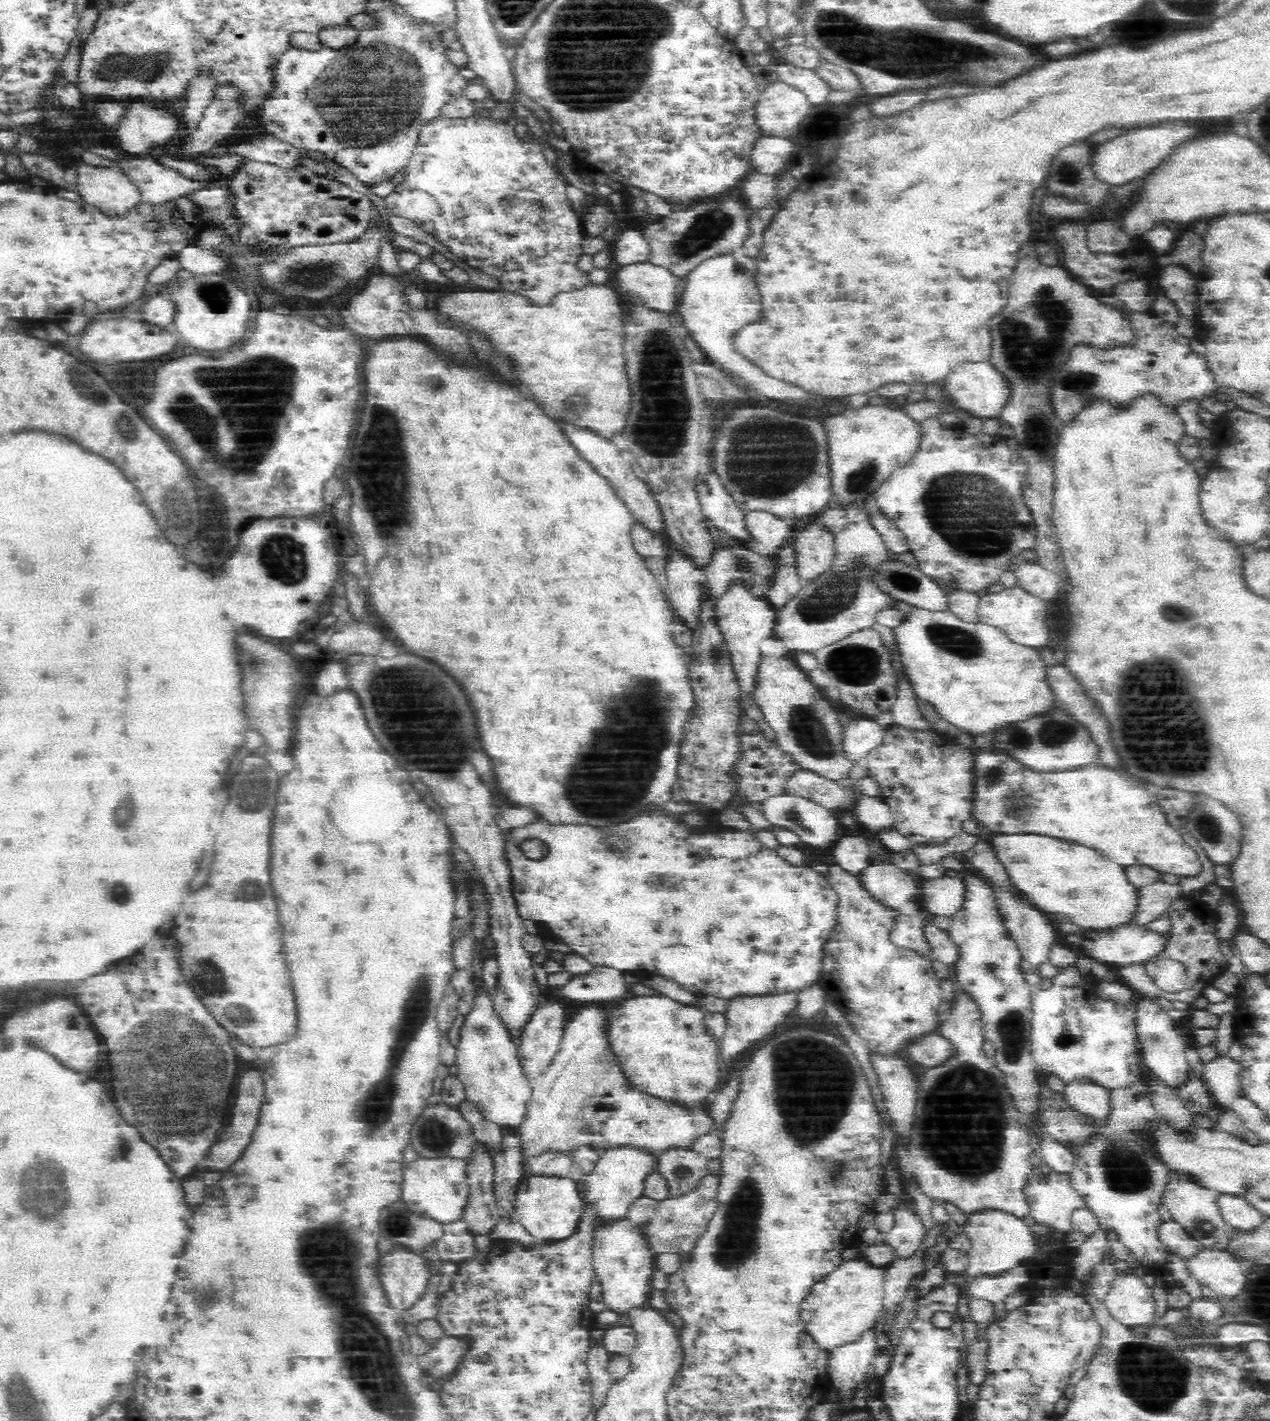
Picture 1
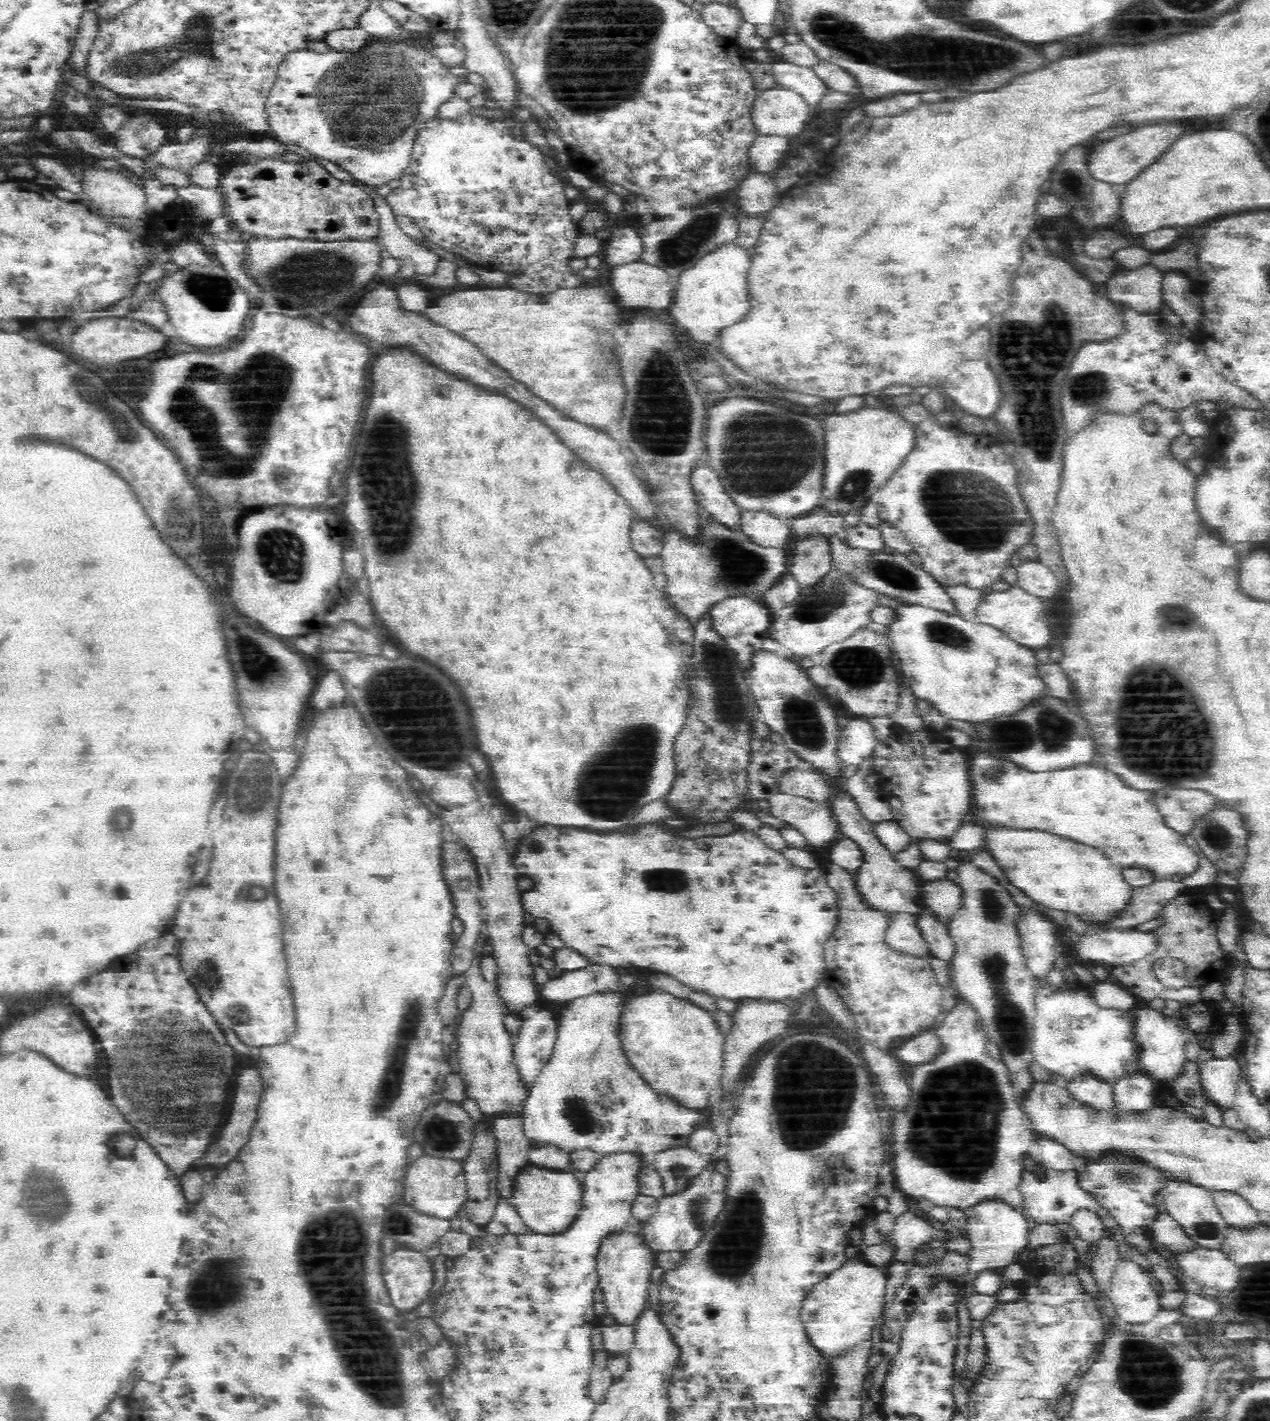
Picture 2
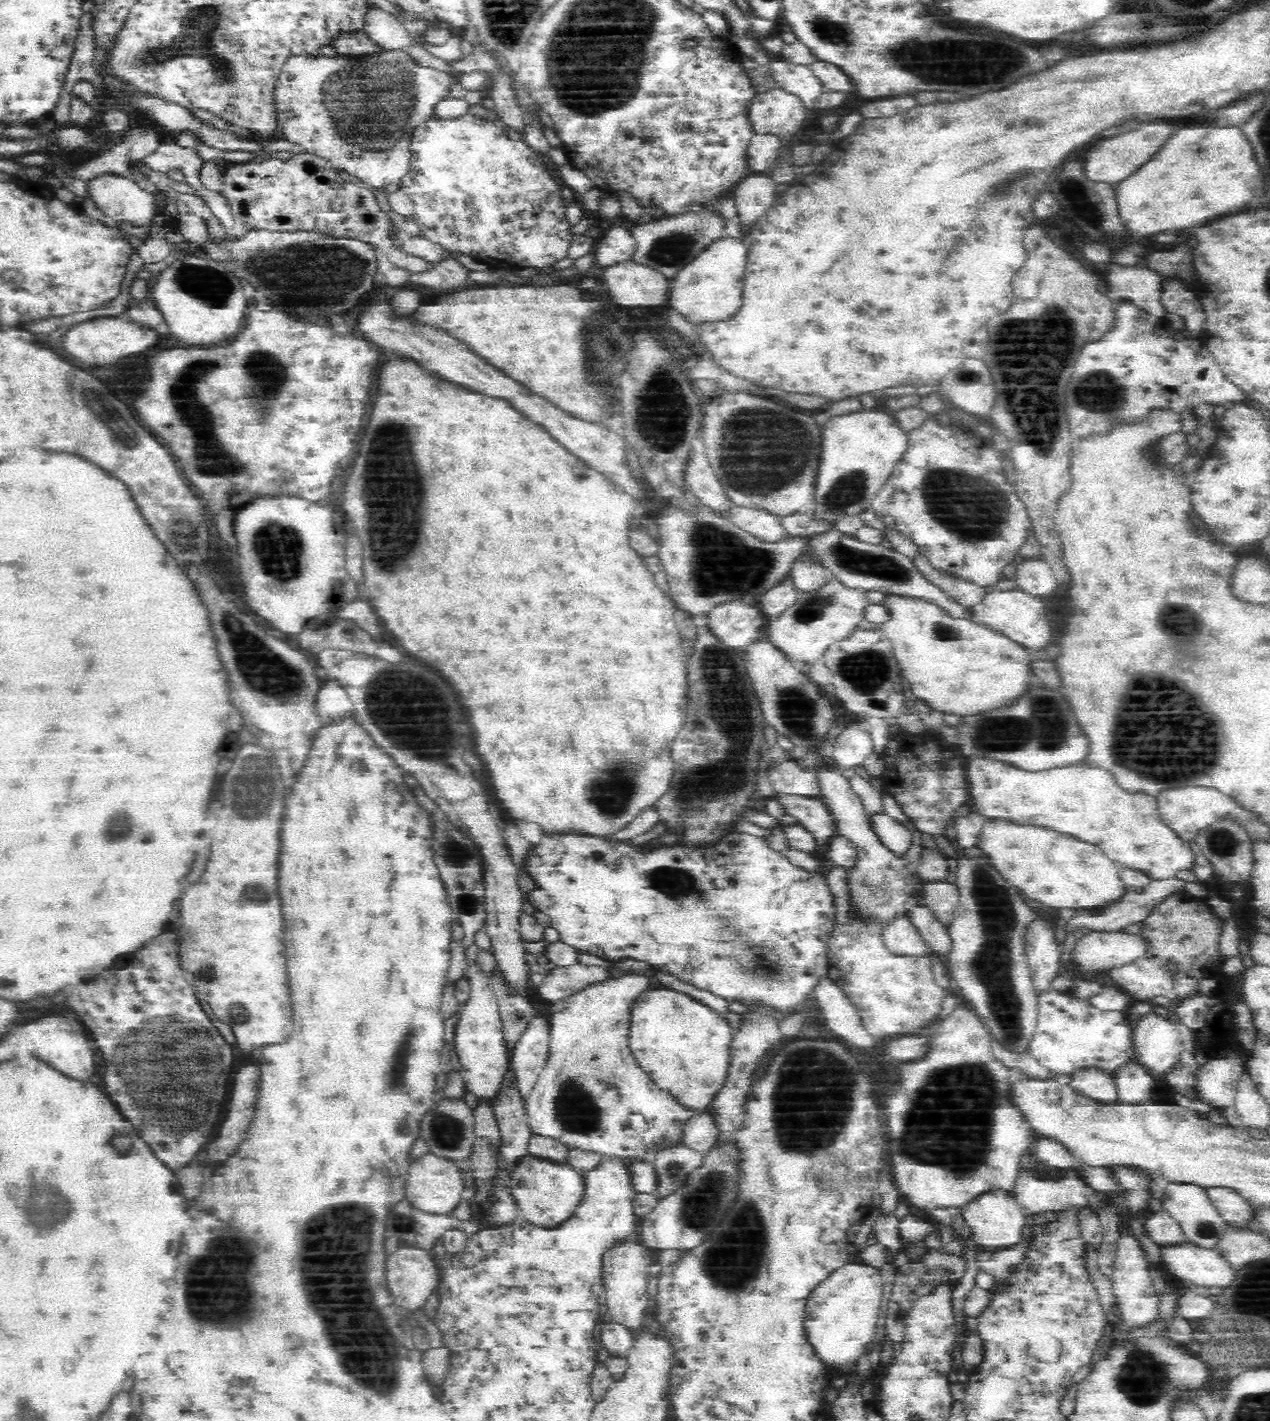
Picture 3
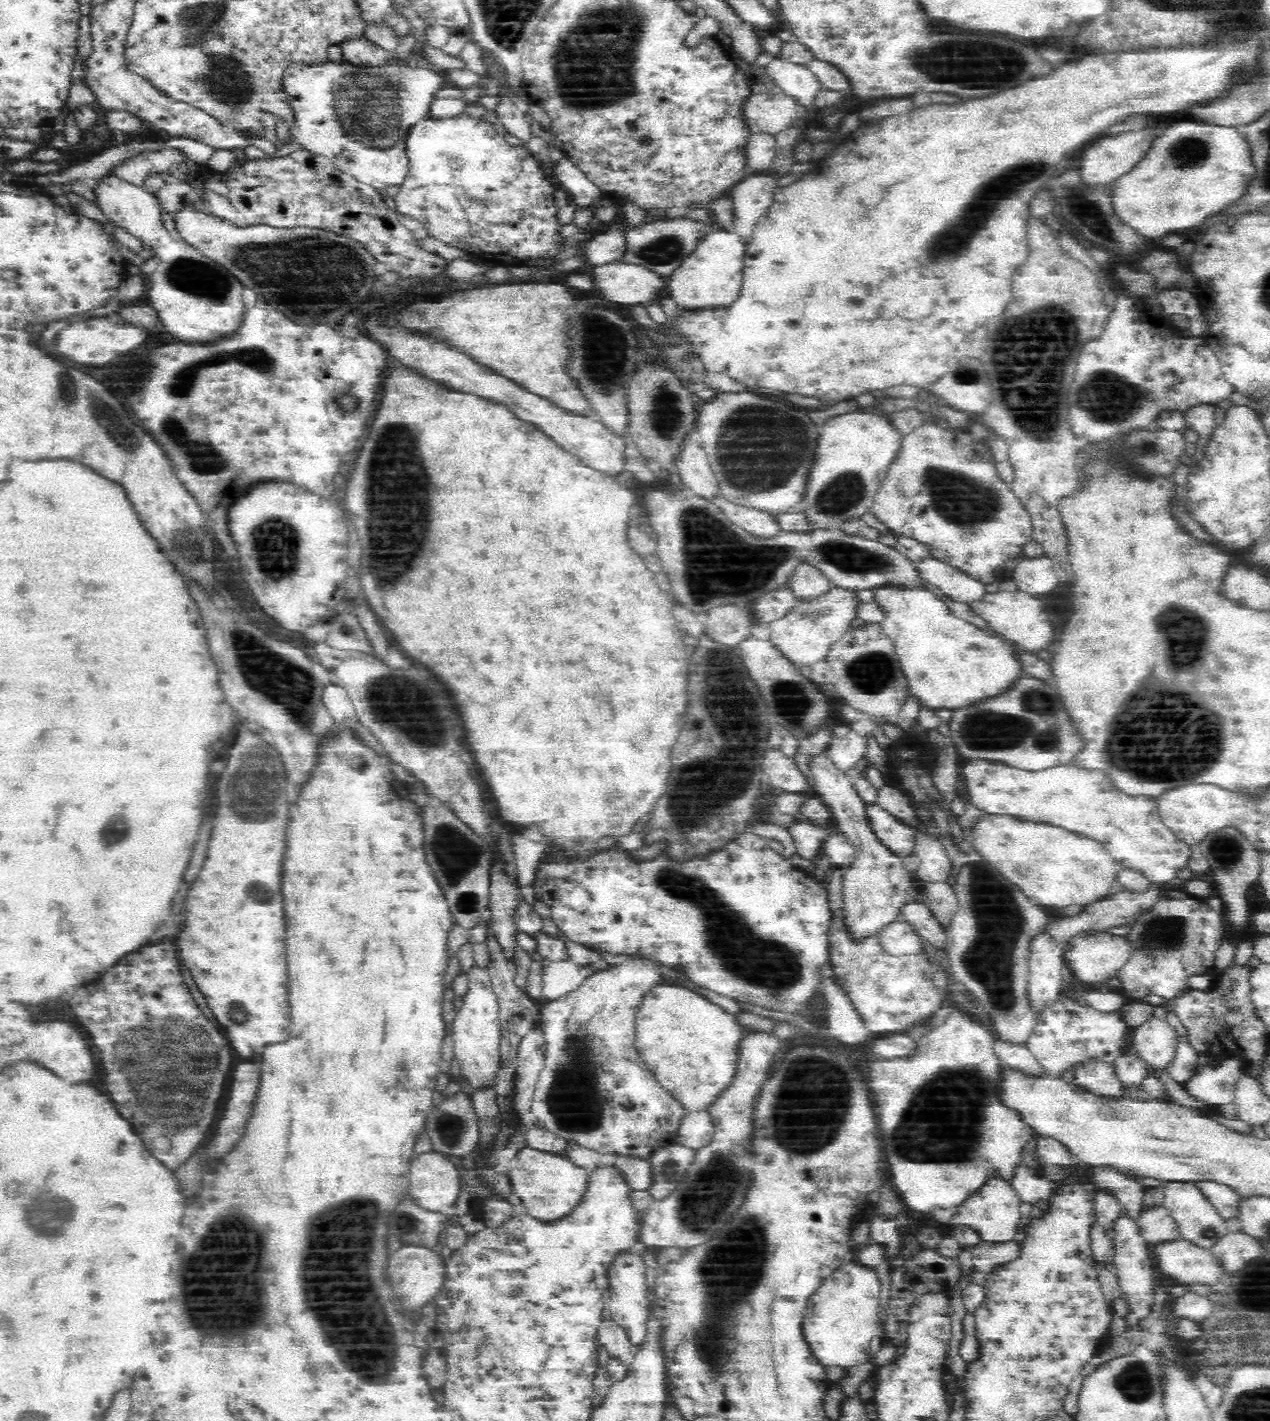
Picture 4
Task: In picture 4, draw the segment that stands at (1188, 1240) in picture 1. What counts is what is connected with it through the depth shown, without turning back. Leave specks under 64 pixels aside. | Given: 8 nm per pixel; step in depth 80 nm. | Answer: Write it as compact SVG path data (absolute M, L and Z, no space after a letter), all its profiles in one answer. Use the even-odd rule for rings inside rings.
M1163 1207L1145 1210L1137 1225L1148 1244L1157 1245L1183 1239L1179 1226Z

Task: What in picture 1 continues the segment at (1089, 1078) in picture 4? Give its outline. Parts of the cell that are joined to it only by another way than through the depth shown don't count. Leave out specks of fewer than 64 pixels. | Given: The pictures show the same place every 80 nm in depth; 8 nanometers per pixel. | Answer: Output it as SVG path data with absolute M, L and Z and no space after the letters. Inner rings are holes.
M1075 1081L1066 1085L1062 1096L1067 1103L1064 1110L1080 1116L1086 1125L1104 1126L1111 1112L1111 1092L1088 1081Z

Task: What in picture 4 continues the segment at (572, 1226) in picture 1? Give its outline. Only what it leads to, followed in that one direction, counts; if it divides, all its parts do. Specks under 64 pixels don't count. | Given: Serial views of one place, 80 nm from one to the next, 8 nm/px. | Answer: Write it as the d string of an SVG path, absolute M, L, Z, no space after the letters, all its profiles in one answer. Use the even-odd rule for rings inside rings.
M524 1148L512 1160L508 1180L513 1195L525 1207L525 1213L533 1221L552 1224L569 1217L580 1204L588 1184L591 1170L578 1168L564 1156Z

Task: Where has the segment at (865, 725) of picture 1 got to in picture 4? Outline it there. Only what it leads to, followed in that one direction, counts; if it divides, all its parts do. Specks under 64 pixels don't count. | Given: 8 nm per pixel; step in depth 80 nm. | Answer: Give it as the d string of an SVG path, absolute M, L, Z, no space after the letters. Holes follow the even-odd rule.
M845 728L829 738L826 755L841 771L853 771L853 767L864 760L868 748L868 738L860 736L856 730Z

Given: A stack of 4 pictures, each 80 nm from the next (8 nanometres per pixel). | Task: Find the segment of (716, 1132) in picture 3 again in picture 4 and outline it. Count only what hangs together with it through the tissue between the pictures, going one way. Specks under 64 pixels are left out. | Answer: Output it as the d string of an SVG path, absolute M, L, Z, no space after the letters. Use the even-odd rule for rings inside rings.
M692 1111L683 1120L679 1128L679 1137L676 1143L702 1150L714 1142L715 1126L711 1115L707 1111Z

